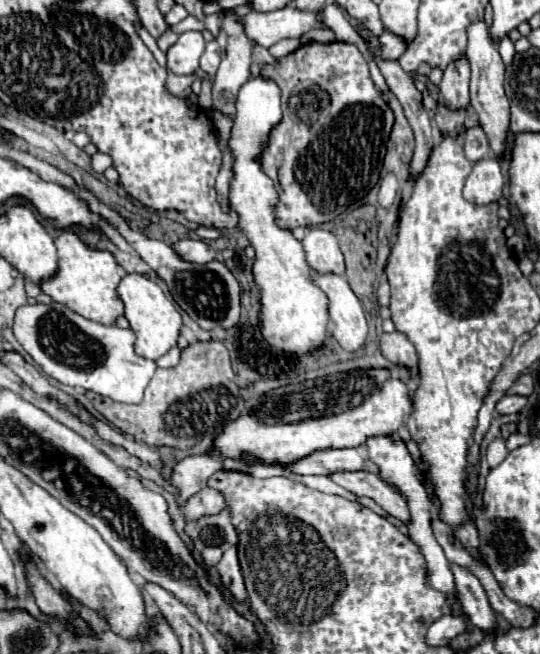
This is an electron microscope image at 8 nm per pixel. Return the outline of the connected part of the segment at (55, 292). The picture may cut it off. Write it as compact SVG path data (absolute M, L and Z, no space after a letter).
M70 229L62 231L54 243L58 249L58 273L40 285L42 291L50 295L52 301L66 305L68 309L90 321L114 325L116 319L124 315L124 303L116 293L116 287L122 277L114 255L108 251L92 251Z

